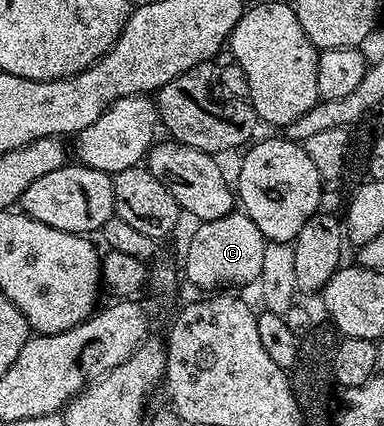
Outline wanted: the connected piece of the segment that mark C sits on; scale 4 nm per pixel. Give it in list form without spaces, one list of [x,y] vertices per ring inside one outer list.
[[[233,211],[216,221],[200,224],[190,237],[186,249],[186,259],[182,271],[187,279],[196,287],[215,290],[218,285],[255,284],[264,262],[264,239],[256,223],[242,211]]]

